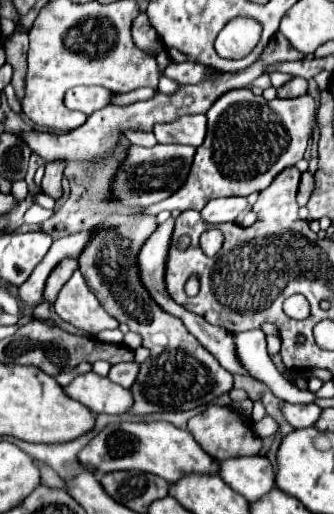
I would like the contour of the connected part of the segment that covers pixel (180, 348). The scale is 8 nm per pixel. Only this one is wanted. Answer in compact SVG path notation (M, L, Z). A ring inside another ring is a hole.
M107 215L101 221L99 233L91 237L87 249L79 255L79 271L99 303L119 323L125 323L131 331L139 333L143 337L143 347L151 351L151 361L147 359L141 365L137 381L131 387L135 399L131 413L135 415L195 409L213 403L221 393L231 391L233 387L233 375L227 373L227 369L223 369L191 333L187 333L187 327L177 317L159 309L141 283L137 265L139 249L155 229L157 219L153 215Z

